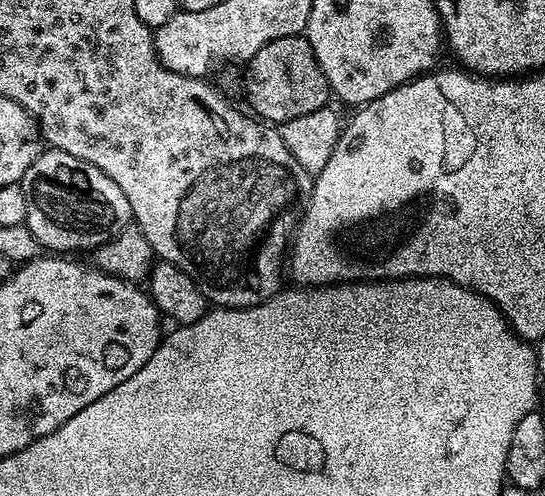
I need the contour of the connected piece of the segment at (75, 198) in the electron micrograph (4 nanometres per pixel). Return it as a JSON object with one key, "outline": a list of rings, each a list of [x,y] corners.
{"outline":[[[59,148],[39,151],[32,166],[24,170],[20,183],[24,198],[28,198],[25,226],[36,242],[51,253],[78,254],[74,252],[93,250],[131,227],[128,198],[124,198],[120,186],[100,166],[64,154]]]}

